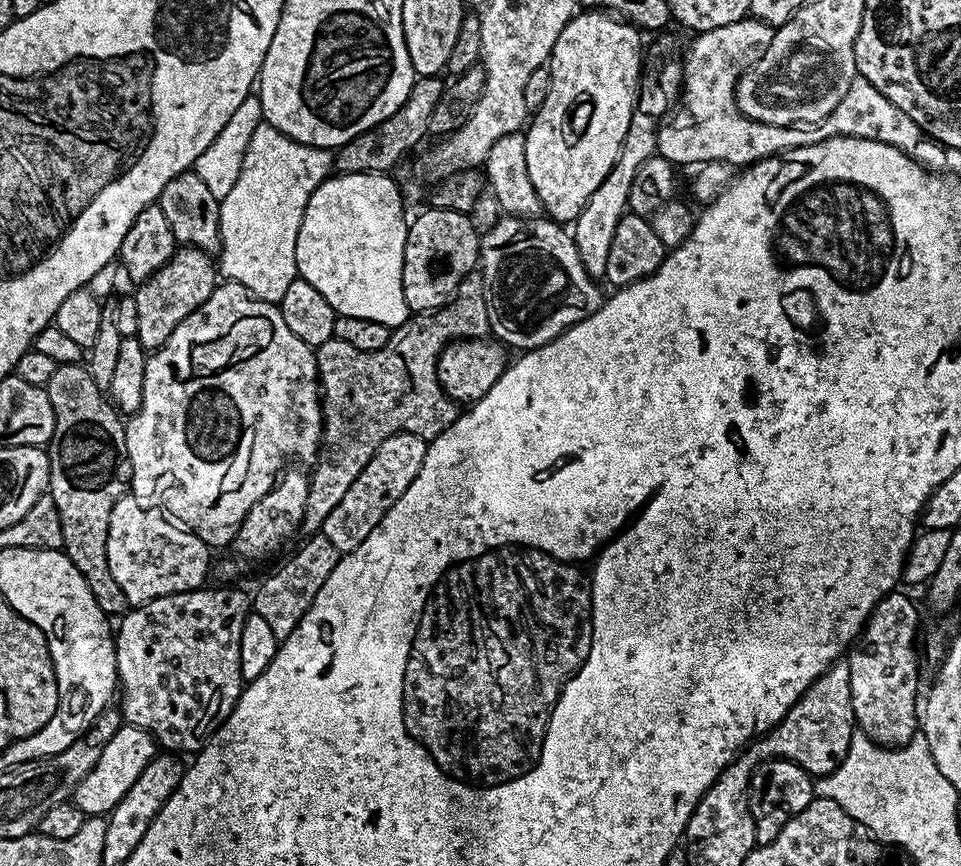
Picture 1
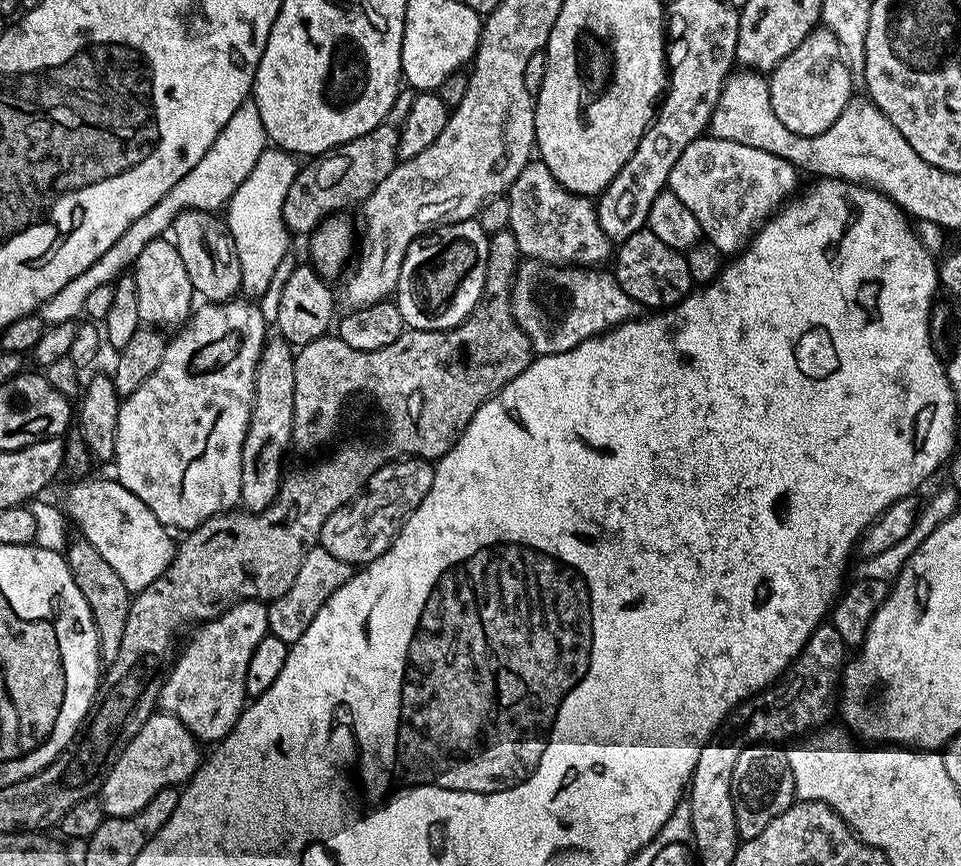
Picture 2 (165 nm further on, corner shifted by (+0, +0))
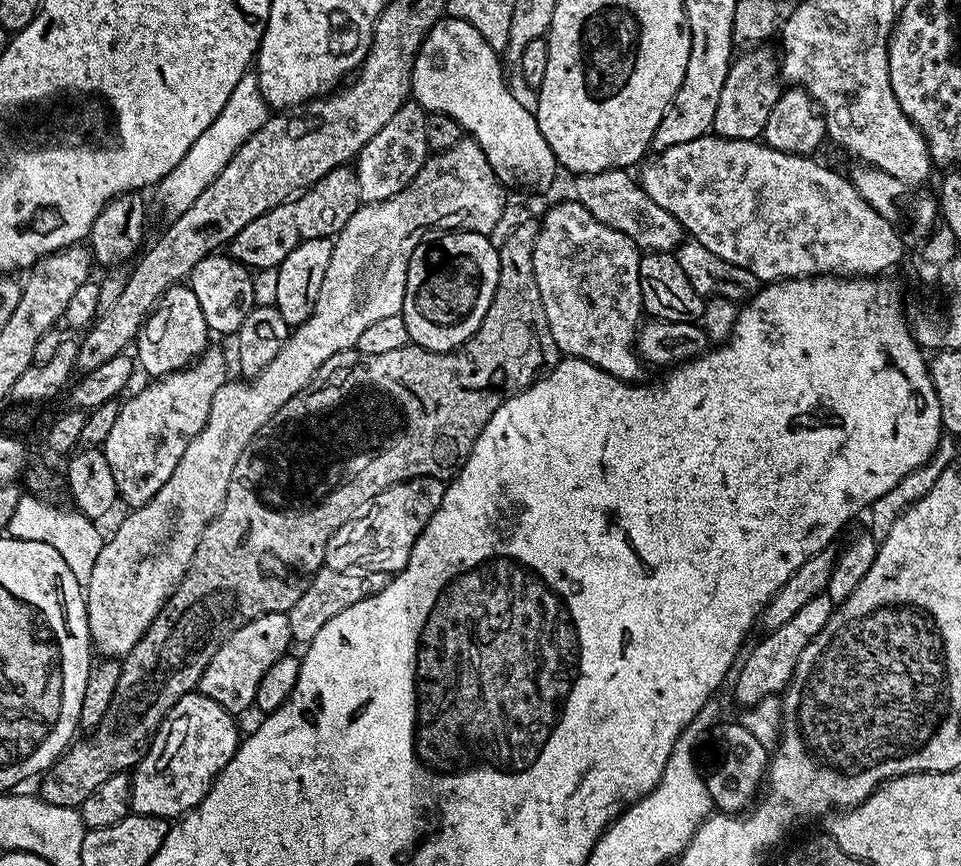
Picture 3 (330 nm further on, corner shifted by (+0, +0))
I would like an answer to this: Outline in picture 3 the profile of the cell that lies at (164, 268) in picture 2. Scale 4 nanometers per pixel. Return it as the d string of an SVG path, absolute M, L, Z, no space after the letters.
M187 283L172 284L160 296L160 300L152 313L141 326L140 333L134 341L135 359L149 372L149 377L168 376L171 372L181 372L196 357L209 347L210 333L206 326L206 318L202 318L202 306L198 306L198 298Z

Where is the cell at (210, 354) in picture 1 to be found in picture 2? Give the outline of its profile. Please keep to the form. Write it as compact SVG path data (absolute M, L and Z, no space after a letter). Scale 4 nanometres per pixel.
M233 298L219 302L204 302L193 311L186 323L175 333L173 340L167 341L162 362L158 362L158 370L134 390L134 394L123 397L118 414L118 426L116 427L116 464L115 479L119 480L130 494L136 494L154 512L154 518L162 522L169 529L184 528L191 530L197 528L202 522L206 522L212 516L219 516L221 512L233 511L241 503L240 491L242 490L242 446L248 433L248 424L252 421L252 400L254 394L254 382L256 381L256 367L260 365L260 355L264 349L264 341L269 335L270 329L264 325L264 316L255 308L255 303L244 298Z

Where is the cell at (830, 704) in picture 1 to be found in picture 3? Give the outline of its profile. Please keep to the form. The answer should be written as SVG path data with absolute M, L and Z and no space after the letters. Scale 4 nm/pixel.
M827 594L813 598L811 602L806 602L806 606L802 606L802 610L798 610L798 614L794 614L794 618L790 618L790 622L767 633L761 644L753 646L752 653L743 657L744 665L743 660L739 665L740 673L739 668L735 673L736 700L740 706L756 704L767 696L783 693L792 680L802 650L806 650L806 646L810 646L810 642L820 633L822 626L830 622L833 611L834 605Z

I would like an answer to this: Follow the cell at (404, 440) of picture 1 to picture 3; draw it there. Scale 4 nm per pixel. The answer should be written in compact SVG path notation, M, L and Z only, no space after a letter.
M419 476L382 490L382 494L374 497L366 510L338 526L334 534L330 534L330 542L326 542L324 567L343 572L401 572L426 522L430 522L438 506L442 506L445 487L445 481L438 478Z

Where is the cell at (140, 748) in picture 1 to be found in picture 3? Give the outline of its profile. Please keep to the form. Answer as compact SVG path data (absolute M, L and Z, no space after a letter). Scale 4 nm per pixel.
M199 690L178 698L160 723L144 757L131 769L131 811L137 816L179 818L197 808L240 745L242 731L236 720L233 713L218 706L214 698L206 698Z

